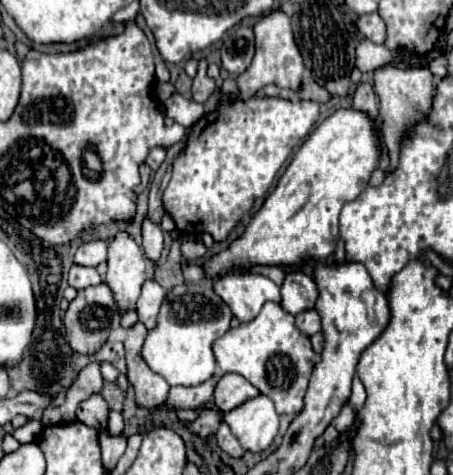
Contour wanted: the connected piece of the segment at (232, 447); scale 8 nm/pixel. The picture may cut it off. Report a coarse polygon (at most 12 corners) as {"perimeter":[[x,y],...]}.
{"perimeter":[[227,424],[217,430],[217,446],[231,458],[241,458],[245,450]]}

